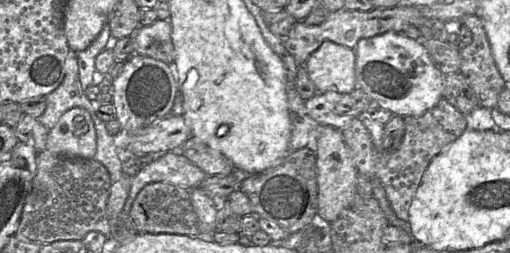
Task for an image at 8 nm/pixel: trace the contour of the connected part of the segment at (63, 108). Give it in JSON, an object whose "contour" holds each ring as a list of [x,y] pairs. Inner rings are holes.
{"contour":[[[70,49],[64,79],[54,91],[45,96],[45,100],[45,111],[38,120],[49,130],[66,111],[74,107],[84,108],[90,116],[99,120],[80,82],[77,52]]]}

